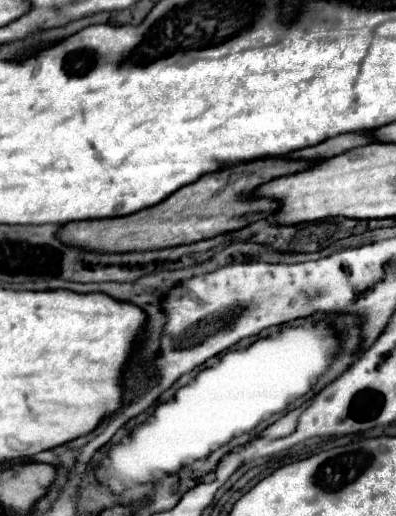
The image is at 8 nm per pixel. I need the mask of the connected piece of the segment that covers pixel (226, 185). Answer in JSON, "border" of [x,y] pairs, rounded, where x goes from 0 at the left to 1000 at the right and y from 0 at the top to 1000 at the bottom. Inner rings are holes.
{"border":[[[672,306],[621,318],[596,318],[571,329],[520,337],[510,349],[465,360],[424,380],[414,391],[303,422],[253,422],[222,430],[182,430],[157,438],[152,457],[167,473],[247,484],[247,488],[333,488],[333,484],[404,484],[455,473],[520,465],[566,450],[606,446],[652,426],[682,426],[707,403],[687,384],[641,384],[641,368],[692,345],[747,337],[783,326],[788,314],[753,306]]]}

